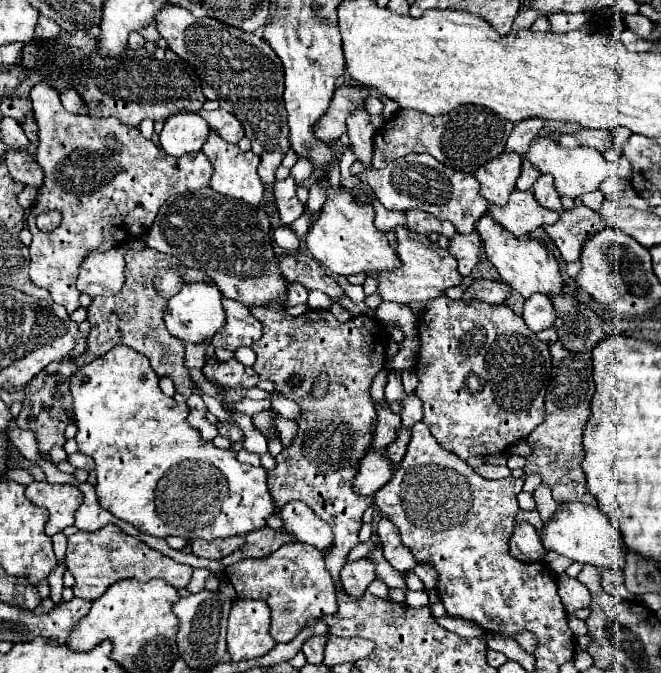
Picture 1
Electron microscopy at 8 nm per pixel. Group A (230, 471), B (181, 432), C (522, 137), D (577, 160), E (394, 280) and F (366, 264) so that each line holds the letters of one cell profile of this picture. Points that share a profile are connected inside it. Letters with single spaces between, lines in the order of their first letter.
A B
C
D
E
F

